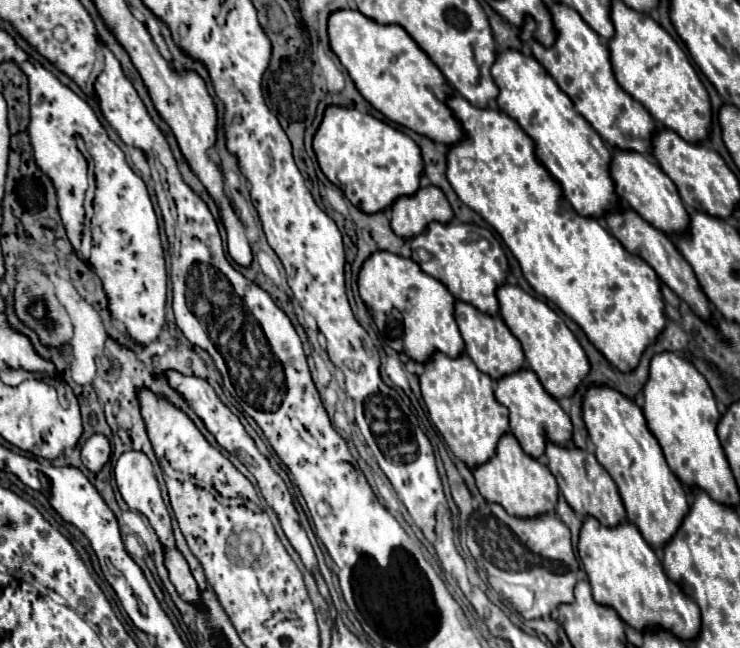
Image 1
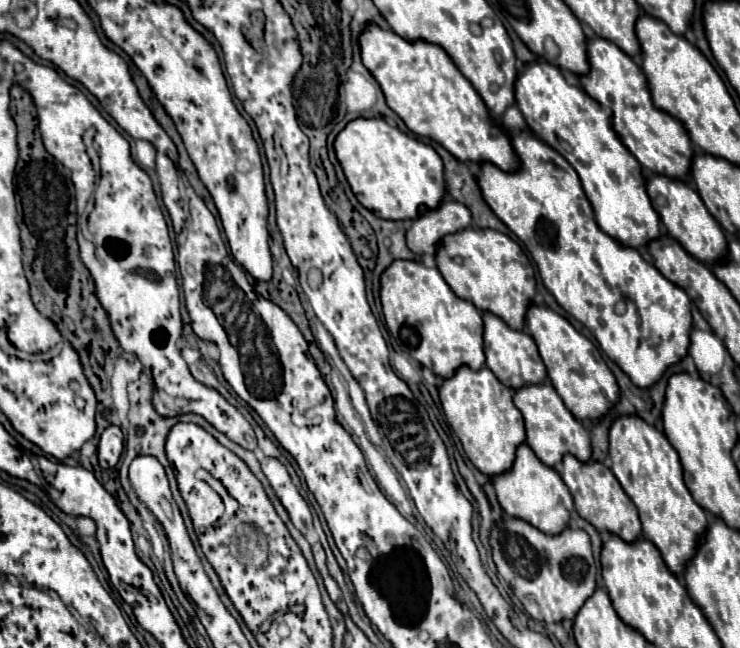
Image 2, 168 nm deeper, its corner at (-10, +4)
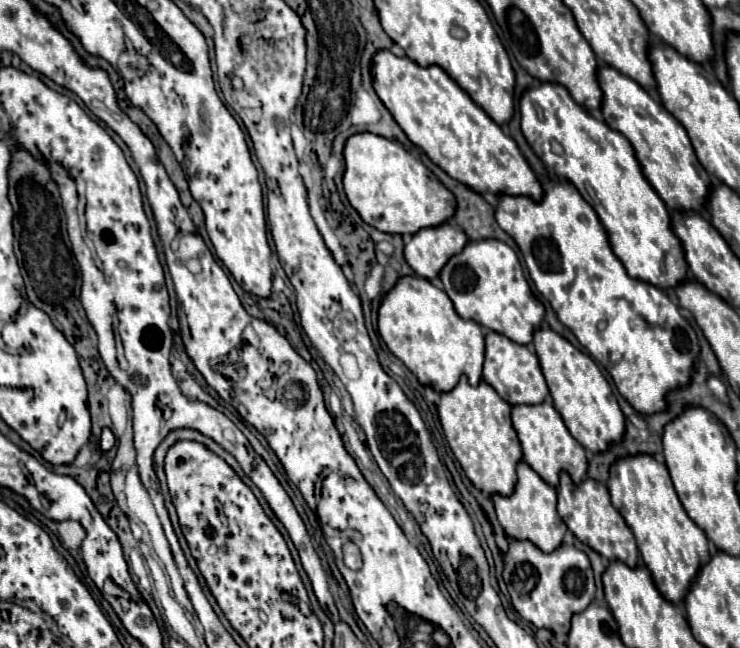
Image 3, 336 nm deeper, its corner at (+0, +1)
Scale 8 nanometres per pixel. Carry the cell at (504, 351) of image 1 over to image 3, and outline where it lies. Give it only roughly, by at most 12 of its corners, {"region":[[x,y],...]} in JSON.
{"region":[[486,332],[482,380],[510,406],[548,398],[538,356]]}

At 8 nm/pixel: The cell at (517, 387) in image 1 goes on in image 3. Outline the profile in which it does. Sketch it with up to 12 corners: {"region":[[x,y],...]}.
{"region":[[552,402],[512,406],[524,462],[550,486],[588,456]]}

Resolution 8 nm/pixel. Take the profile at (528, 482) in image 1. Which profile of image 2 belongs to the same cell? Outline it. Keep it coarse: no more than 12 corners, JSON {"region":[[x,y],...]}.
{"region":[[526,443],[494,477],[502,509],[558,535],[572,495]]}

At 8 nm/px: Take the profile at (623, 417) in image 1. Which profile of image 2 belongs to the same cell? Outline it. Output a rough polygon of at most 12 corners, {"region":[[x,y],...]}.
{"region":[[640,417],[610,429],[610,459],[642,537],[682,575],[708,515],[678,453]]}

